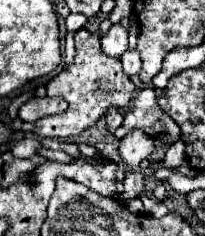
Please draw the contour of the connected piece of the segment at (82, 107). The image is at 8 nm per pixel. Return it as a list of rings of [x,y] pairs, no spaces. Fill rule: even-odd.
[[[82,28],[76,32],[74,40],[76,40],[76,56],[74,56],[72,66],[58,72],[46,86],[48,96],[62,96],[68,102],[68,110],[56,116],[36,120],[32,132],[38,136],[48,136],[48,138],[58,138],[58,140],[78,136],[80,132],[90,128],[102,114],[106,114],[108,108],[124,110],[132,100],[136,86],[124,74],[120,66],[120,58],[112,58],[102,52],[100,36]]]

